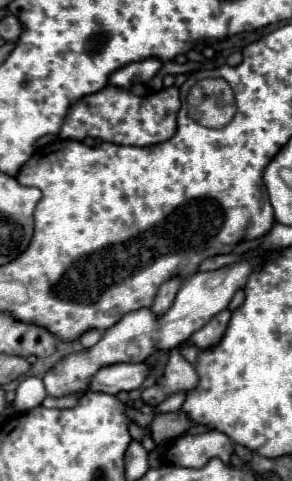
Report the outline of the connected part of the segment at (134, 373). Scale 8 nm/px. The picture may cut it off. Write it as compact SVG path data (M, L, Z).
M117 363L101 367L91 377L91 391L101 391L109 395L117 395L119 391L139 389L149 375L149 367L145 363Z

